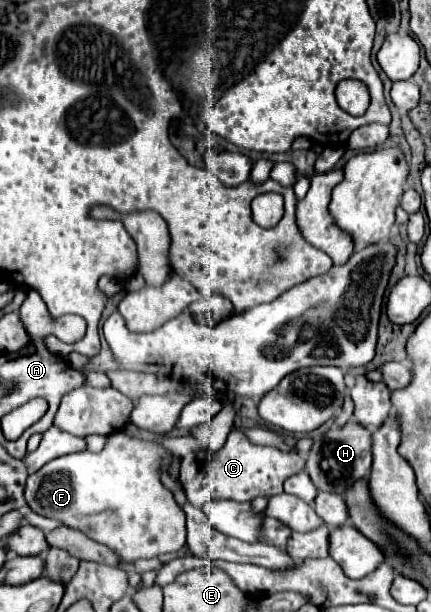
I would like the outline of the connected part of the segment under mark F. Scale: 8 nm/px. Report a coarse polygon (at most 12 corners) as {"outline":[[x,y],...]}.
{"outline":[[114,432],[30,474],[36,514],[126,562],[178,552],[180,460]]}

